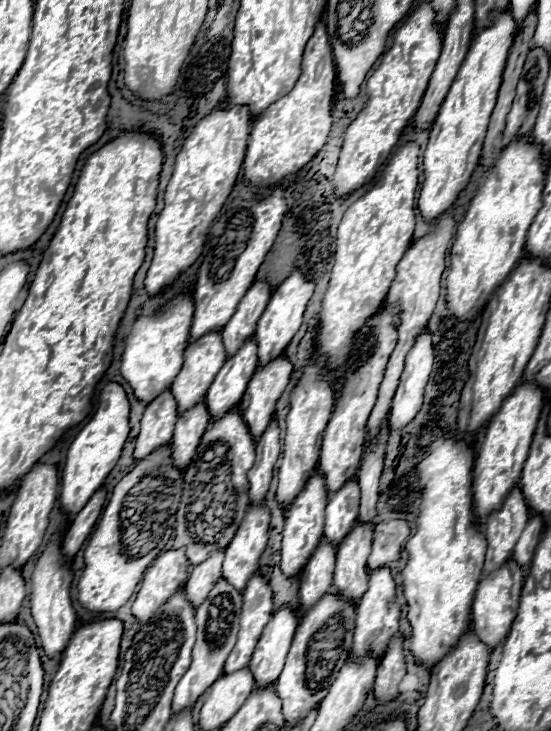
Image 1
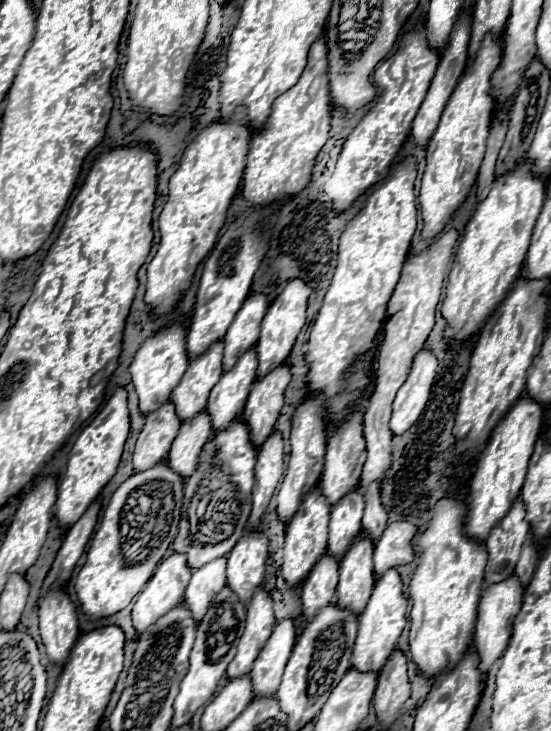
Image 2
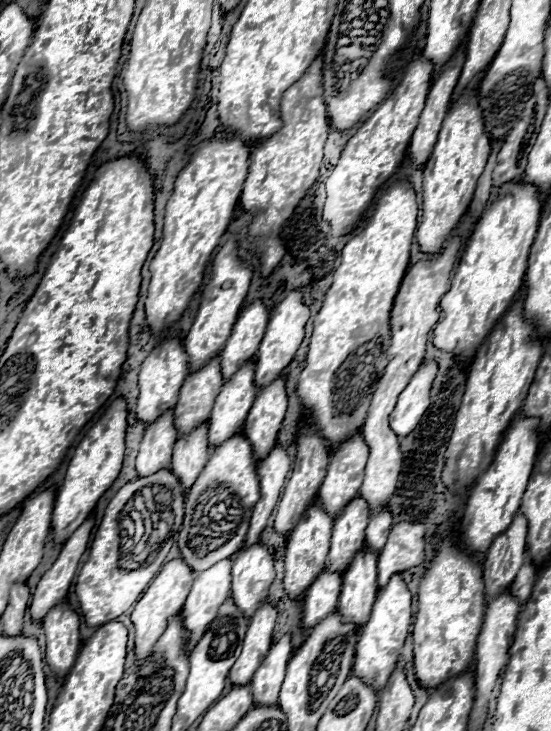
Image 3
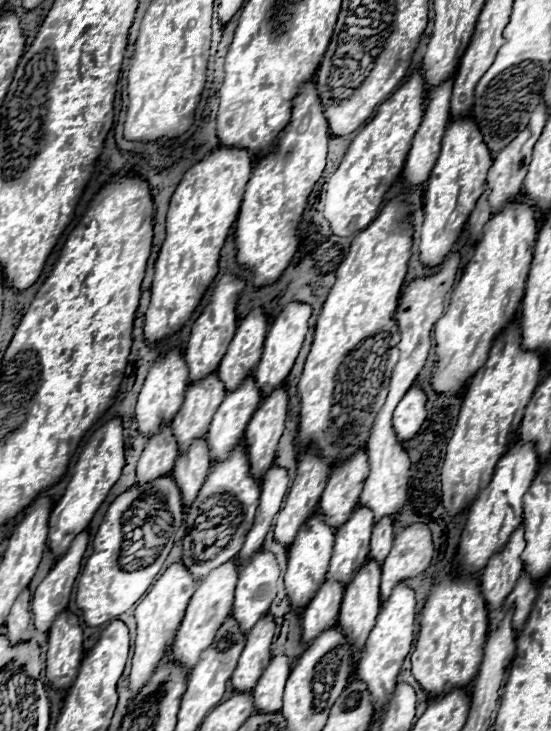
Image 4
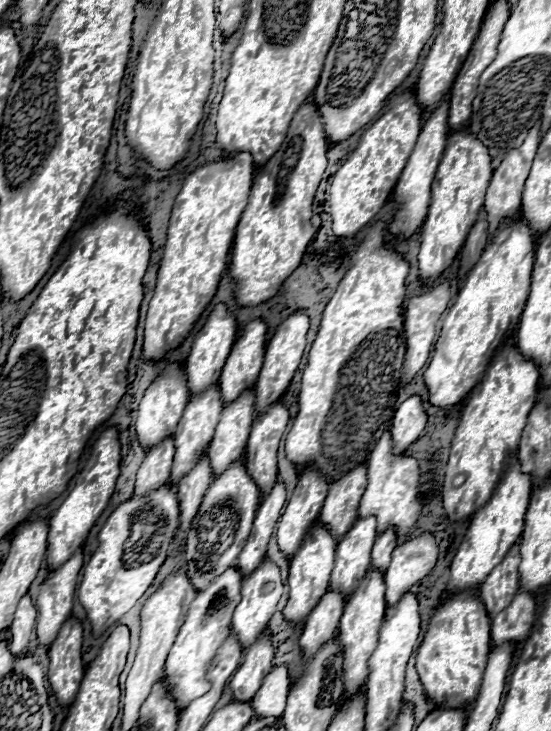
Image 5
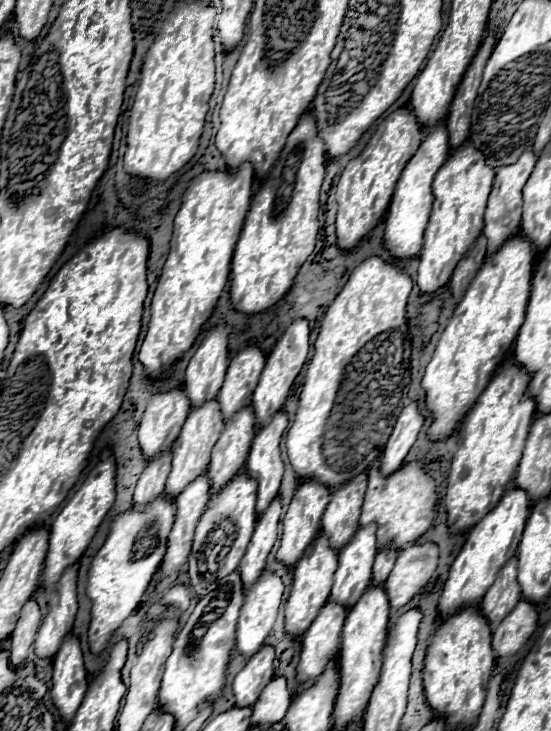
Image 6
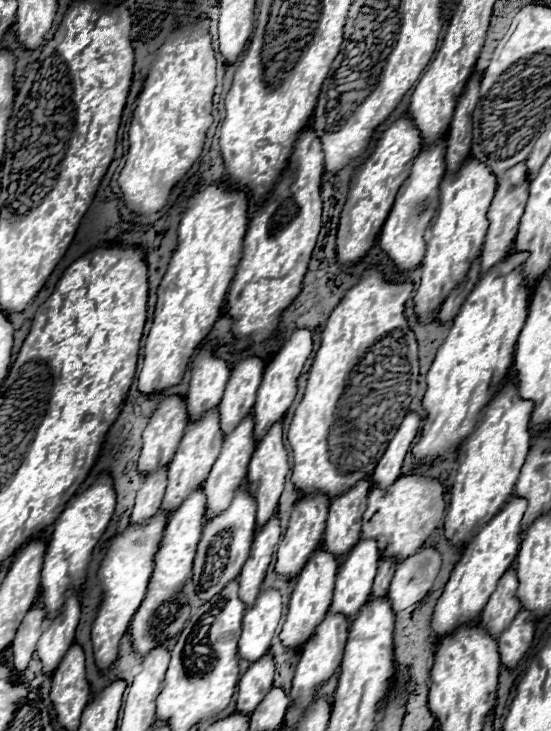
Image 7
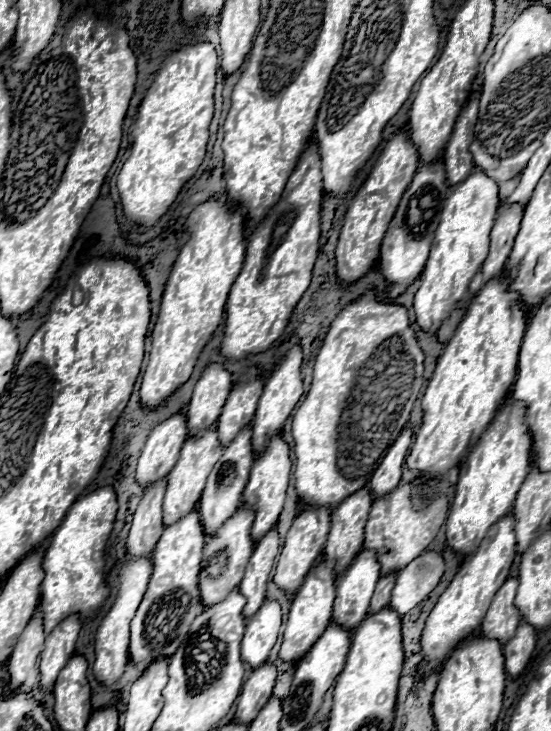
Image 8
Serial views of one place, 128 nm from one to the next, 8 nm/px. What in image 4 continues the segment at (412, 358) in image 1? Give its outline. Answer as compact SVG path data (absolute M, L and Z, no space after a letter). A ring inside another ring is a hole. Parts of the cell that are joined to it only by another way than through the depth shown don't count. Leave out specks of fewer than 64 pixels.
M418 384L404 394L394 410L394 430L398 440L410 440L426 420L426 394Z

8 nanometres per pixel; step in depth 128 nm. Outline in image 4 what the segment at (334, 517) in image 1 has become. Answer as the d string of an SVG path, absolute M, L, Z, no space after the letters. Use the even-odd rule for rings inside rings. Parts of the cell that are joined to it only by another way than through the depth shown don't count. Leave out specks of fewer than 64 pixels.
M356 508L352 516L336 528L334 552L328 568L328 578L348 584L356 570L368 562L374 516L368 508Z

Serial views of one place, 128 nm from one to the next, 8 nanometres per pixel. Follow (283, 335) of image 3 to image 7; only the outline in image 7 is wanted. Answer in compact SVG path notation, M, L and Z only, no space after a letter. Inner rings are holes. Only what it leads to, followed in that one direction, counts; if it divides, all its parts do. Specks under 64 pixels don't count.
M298 328L284 342L284 346L274 356L274 360L266 366L262 384L260 384L258 394L256 394L256 404L254 404L254 422L256 422L256 428L254 428L256 436L254 438L256 440L260 440L274 422L282 420L282 416L290 408L290 404L292 404L292 400L296 396L296 380L298 380L298 376L300 376L300 372L304 368L306 358L310 356L310 352L312 352L312 334L310 334L308 328Z

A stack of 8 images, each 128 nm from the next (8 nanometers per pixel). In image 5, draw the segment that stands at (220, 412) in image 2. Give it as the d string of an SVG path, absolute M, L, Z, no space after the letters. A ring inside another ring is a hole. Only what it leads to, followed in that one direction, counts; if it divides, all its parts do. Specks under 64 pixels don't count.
M254 388L244 390L234 402L224 404L214 438L206 450L214 474L220 474L244 454L254 416Z

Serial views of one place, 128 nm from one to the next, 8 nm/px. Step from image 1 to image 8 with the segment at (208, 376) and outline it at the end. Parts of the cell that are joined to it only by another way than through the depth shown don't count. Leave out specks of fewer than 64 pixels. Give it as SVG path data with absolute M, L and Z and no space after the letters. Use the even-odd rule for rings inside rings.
M210 426L208 430L200 432L194 438L188 438L184 442L176 466L166 476L168 490L166 490L164 506L162 506L162 510L164 510L164 524L166 526L174 524L178 518L186 516L194 508L194 504L198 502L198 498L200 498L200 494L204 490L204 484L206 484L208 474L214 468L214 464L218 462L218 458L222 456L222 452L224 452L224 446L218 442L218 434L216 434L216 428L214 426Z

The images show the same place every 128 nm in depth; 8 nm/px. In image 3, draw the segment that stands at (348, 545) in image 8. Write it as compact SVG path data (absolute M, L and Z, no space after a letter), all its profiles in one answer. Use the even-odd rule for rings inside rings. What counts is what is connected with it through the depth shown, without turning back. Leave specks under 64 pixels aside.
M360 434L350 436L334 450L328 474L318 490L320 504L330 516L336 516L338 510L346 506L346 502L358 496L366 458L368 458L368 446Z

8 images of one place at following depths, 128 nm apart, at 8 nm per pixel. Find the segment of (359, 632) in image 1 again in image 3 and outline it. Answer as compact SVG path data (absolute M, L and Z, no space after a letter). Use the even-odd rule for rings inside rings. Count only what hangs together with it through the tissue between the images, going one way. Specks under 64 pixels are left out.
M394 574L390 578L390 582L378 590L370 620L360 628L360 640L356 644L352 674L362 678L374 690L382 690L382 686L386 686L392 670L396 668L400 648L404 646L410 624L412 624L412 594L408 592L400 574Z

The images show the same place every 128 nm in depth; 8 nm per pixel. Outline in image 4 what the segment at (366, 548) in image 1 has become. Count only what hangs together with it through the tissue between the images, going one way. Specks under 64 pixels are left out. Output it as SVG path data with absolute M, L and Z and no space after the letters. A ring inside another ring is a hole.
M368 560L362 566L362 570L358 570L358 574L354 574L354 578L346 584L342 606L340 606L340 616L338 616L338 626L344 630L346 638L350 638L350 642L352 642L354 666L362 656L362 650L364 650L370 630L374 628L378 610L380 610L380 564L374 560Z

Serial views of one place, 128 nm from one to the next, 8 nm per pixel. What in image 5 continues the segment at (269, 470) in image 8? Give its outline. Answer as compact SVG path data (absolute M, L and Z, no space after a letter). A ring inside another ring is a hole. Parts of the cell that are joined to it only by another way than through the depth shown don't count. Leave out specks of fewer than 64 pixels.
M276 402L252 424L246 446L246 468L254 482L258 482L262 494L268 494L276 482L276 452L288 418L288 410L280 402Z

